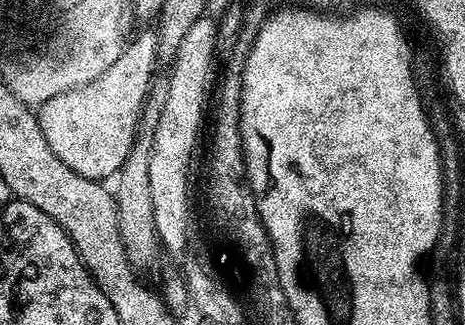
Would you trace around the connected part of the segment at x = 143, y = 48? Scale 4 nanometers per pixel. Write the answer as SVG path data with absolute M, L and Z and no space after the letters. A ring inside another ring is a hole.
M152 28L145 29L137 38L126 44L123 55L103 71L91 83L83 83L71 91L63 91L63 95L55 95L47 99L37 110L37 121L41 124L43 135L55 153L71 169L92 181L101 181L111 171L115 171L127 159L137 134L137 124L149 94L149 87L155 75L153 68L158 68L157 35Z

